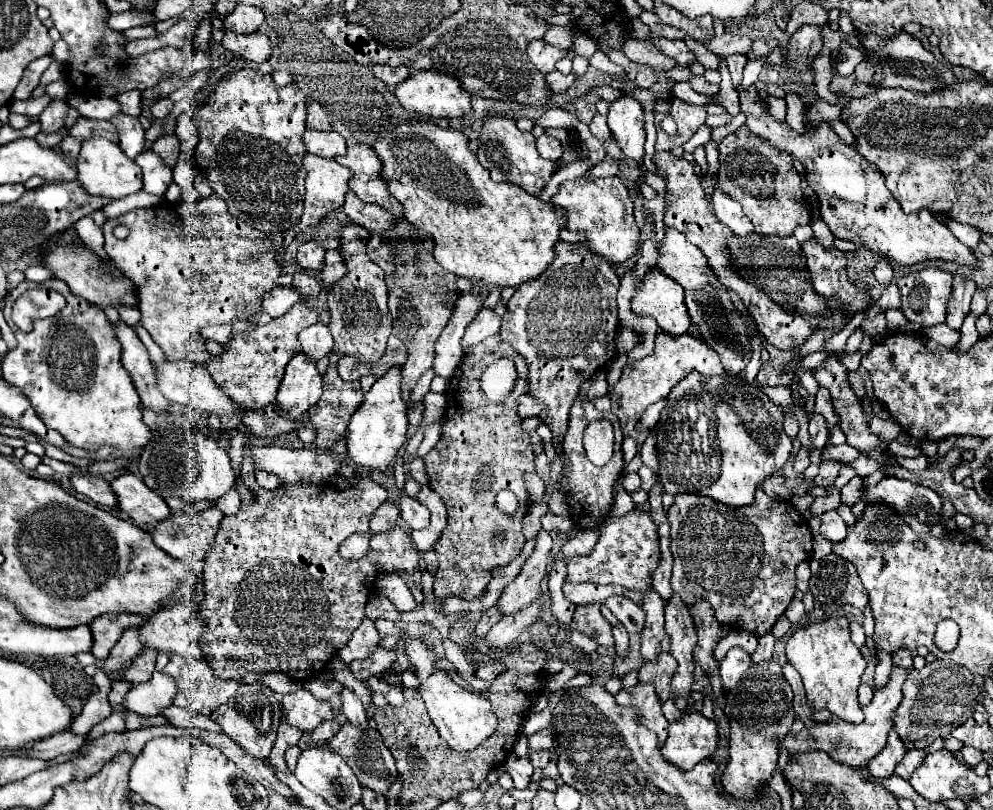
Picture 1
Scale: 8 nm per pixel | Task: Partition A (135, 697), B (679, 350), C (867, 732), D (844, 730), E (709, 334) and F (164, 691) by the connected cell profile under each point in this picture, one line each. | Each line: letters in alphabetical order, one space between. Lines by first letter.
A F
B
C D
E

